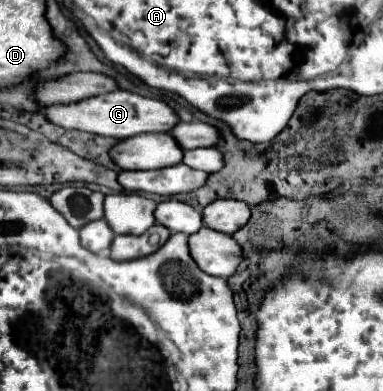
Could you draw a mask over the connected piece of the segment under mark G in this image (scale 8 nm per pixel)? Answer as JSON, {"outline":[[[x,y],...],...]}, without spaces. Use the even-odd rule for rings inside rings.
{"outline":[[[117,89],[107,95],[91,97],[81,103],[71,103],[71,105],[51,105],[43,107],[45,117],[61,125],[65,129],[79,129],[103,137],[115,137],[115,139],[129,139],[141,133],[161,133],[161,131],[171,131],[179,123],[179,115],[161,99],[149,99],[131,91]]]}

